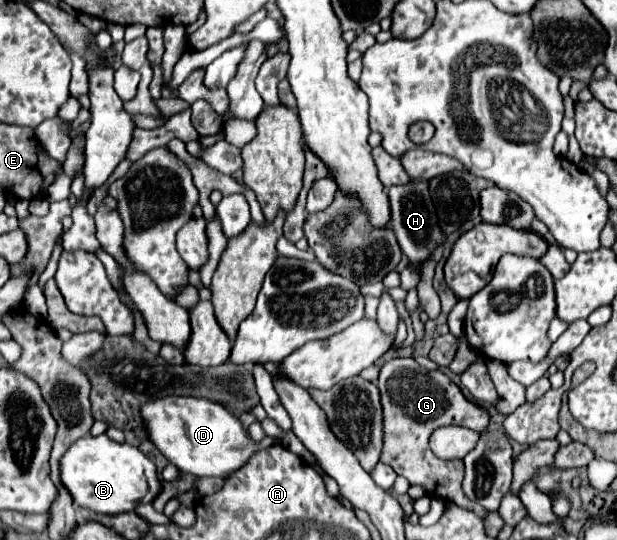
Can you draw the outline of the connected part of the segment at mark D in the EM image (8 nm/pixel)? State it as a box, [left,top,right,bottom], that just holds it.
[141,396,261,478]

